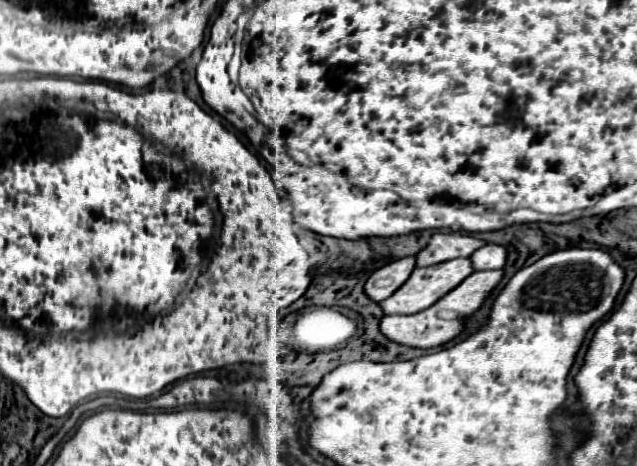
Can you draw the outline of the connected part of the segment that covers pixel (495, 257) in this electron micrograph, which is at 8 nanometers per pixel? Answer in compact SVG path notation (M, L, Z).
M484 244L470 256L470 262L474 262L474 270L496 270L504 266L506 250L498 244Z

